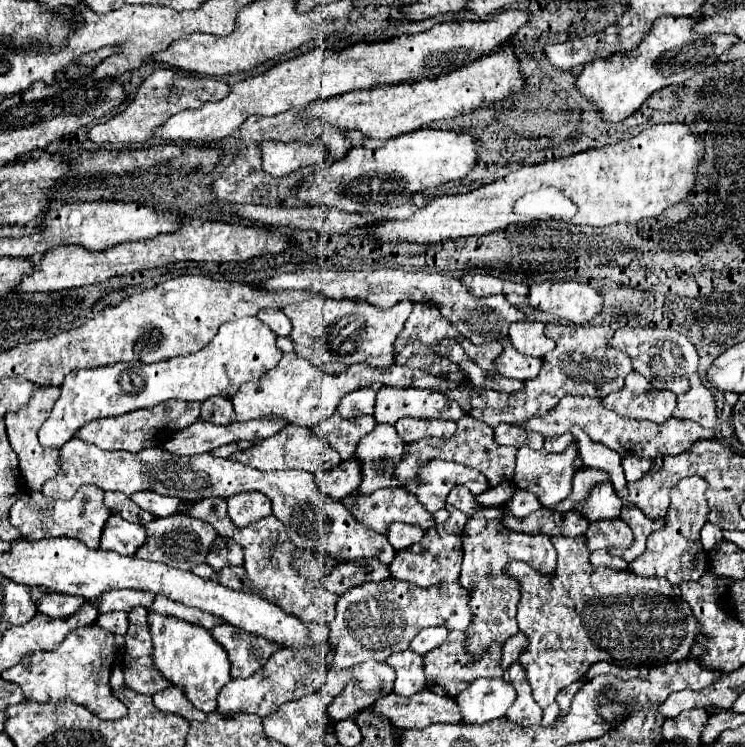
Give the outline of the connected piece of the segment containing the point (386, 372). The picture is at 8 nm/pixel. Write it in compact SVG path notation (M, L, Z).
M283 354L281 362L269 370L261 380L257 382L247 382L239 388L239 392L233 396L233 406L235 406L235 416L239 422L253 420L253 418L283 418L289 424L303 426L303 428L313 428L321 420L333 416L337 412L339 400L359 388L371 386L371 384L383 384L383 386L413 386L413 388L431 388L431 390L445 390L445 388L455 388L455 382L443 380L439 376L431 376L423 370L413 370L407 366L389 366L389 368L367 368L363 364L353 364L347 368L347 372L339 376L329 376L321 374L315 366L307 364L299 356Z

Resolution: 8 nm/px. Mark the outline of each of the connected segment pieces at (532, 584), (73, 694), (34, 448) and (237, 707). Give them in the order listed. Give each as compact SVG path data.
M557 536L557 572L553 578L545 578L539 576L539 572L535 572L531 566L523 564L523 562L511 562L511 576L515 576L521 582L521 602L519 602L519 630L523 634L529 636L531 644L527 646L527 652L523 652L523 656L519 658L519 662L523 664L523 668L527 668L527 678L531 680L531 688L533 688L533 698L541 708L547 708L549 704L555 702L555 696L559 690L563 690L565 686L581 680L587 672L587 668L595 662L611 662L617 666L637 666L637 668L651 668L651 666L661 666L661 664L669 664L669 662L677 662L677 660L685 660L691 652L691 646L701 638L701 624L695 620L691 608L687 602L681 602L681 598L677 598L673 586L663 580L663 578L641 578L635 574L629 574L627 570L613 570L613 568L595 568L589 562L589 552L587 546L583 544L583 536L579 538L563 538Z
M97 624L81 626L71 630L59 644L59 648L25 656L17 666L3 672L3 678L19 684L23 688L25 700L51 702L59 698L69 698L77 704L83 704L101 720L119 720L125 716L127 708L121 700L113 696L109 686L109 676L117 660L117 652L119 650L115 646L115 636L111 632L105 632Z
M55 386L37 388L35 394L33 394L33 398L31 398L31 404L27 408L23 408L23 412L15 412L11 416L5 416L9 442L11 442L11 446L15 450L15 454L19 456L21 474L23 474L23 478L27 480L27 484L29 484L29 488L33 492L41 492L43 484L47 480L55 478L57 472L59 472L59 448L43 448L39 444L39 440L37 440L37 430L49 418L51 408L57 402L57 398L59 398L59 388L55 388Z
M281 648L271 656L271 660L261 668L257 674L249 678L231 678L219 692L219 712L225 716L233 716L237 712L257 714L257 716L269 716L275 712L281 704L299 700L303 696L313 694L325 684L327 676L327 660L329 660L329 648L311 648L311 664L305 660L305 652L293 650L293 648Z

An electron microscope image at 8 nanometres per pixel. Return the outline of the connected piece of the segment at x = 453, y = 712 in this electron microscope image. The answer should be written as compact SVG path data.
M431 690L417 692L415 696L385 696L377 700L373 710L385 714L391 724L405 728L405 730L421 730L429 724L463 724L463 714L459 704L451 696L441 696Z

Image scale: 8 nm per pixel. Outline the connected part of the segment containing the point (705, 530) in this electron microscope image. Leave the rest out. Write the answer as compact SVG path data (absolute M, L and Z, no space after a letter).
M707 522L703 528L701 528L701 542L703 542L703 548L705 552L713 552L715 546L723 540L721 536L721 528L713 522Z

